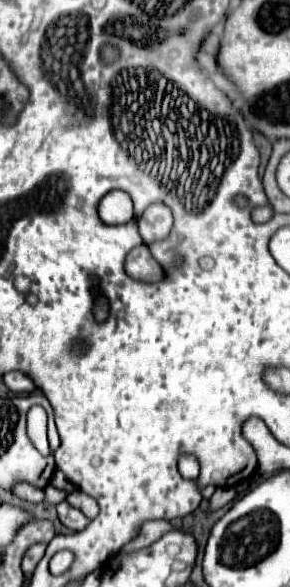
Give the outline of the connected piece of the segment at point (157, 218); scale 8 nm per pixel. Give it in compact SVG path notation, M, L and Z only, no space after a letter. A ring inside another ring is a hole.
M162 203L150 205L144 211L144 215L138 219L138 225L140 225L140 235L146 245L160 241L160 239L168 239L170 229L174 225L172 211Z

